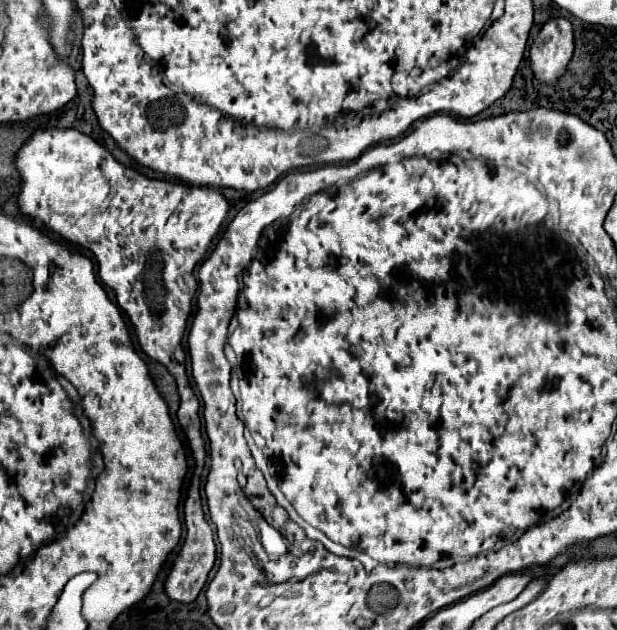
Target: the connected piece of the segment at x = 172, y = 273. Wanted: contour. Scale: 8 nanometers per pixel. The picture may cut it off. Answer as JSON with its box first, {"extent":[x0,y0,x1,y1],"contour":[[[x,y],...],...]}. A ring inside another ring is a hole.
{"extent":[16,129,228,603],"contour":[[[46,129],[36,131],[32,139],[18,151],[16,167],[22,175],[22,191],[18,205],[24,215],[30,215],[38,227],[43,227],[52,234],[64,238],[65,242],[88,247],[98,259],[98,275],[103,285],[116,293],[116,301],[121,311],[130,319],[134,333],[142,351],[162,363],[170,375],[178,383],[180,393],[180,409],[178,421],[186,433],[190,449],[194,453],[195,467],[188,499],[184,503],[184,519],[186,519],[186,541],[174,559],[174,567],[166,579],[166,593],[170,599],[178,603],[192,603],[202,591],[210,569],[216,561],[216,545],[212,537],[212,529],[202,513],[200,487],[201,473],[205,466],[206,449],[200,433],[198,419],[198,399],[186,377],[186,355],[182,349],[182,333],[186,329],[186,321],[192,309],[192,297],[196,293],[196,281],[192,275],[194,265],[206,255],[214,237],[220,233],[222,223],[228,215],[228,201],[212,187],[200,185],[184,185],[176,181],[164,179],[148,179],[134,169],[120,165],[102,145],[98,145],[88,135],[76,129]]]}

